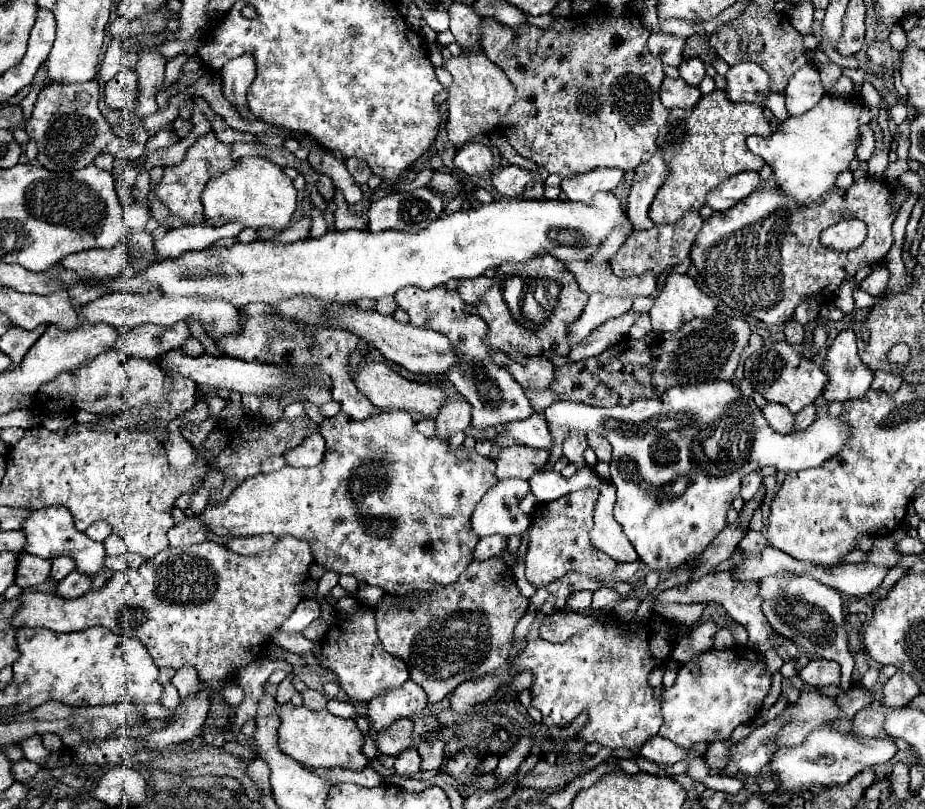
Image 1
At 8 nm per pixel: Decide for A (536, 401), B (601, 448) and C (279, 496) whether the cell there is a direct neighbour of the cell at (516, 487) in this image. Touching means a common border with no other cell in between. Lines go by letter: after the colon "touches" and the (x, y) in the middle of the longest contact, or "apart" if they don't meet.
A: apart
B: apart
C: touches (474, 509)

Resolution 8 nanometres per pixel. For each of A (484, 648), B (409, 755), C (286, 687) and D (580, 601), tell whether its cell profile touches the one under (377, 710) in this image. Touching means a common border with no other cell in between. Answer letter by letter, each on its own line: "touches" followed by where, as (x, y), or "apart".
A: touches (420, 687)
B: apart
C: apart
D: apart

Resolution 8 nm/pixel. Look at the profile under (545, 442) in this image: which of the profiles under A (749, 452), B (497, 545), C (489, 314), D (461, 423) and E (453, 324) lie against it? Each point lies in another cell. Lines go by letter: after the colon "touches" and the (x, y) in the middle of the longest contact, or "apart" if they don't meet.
A: touches (549, 431)
B: apart
C: apart
D: apart
E: touches (521, 419)

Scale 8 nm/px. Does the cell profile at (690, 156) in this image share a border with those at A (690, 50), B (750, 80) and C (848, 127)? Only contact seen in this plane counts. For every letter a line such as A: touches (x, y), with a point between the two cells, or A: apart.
A: apart
B: touches (741, 102)
C: touches (752, 151)

